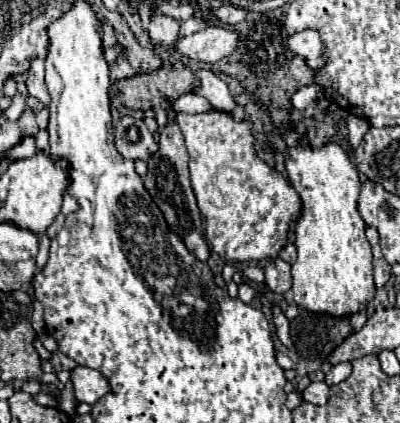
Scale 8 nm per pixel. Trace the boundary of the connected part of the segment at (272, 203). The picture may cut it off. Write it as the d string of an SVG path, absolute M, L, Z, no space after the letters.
M224 111L196 115L178 113L176 123L186 139L186 149L190 155L190 181L198 199L200 213L204 215L204 237L210 249L218 253L224 261L244 263L276 259L278 251L288 243L290 221L296 221L300 217L300 197L280 171L258 159L254 149L254 137L250 133L252 125L248 121L238 123Z

